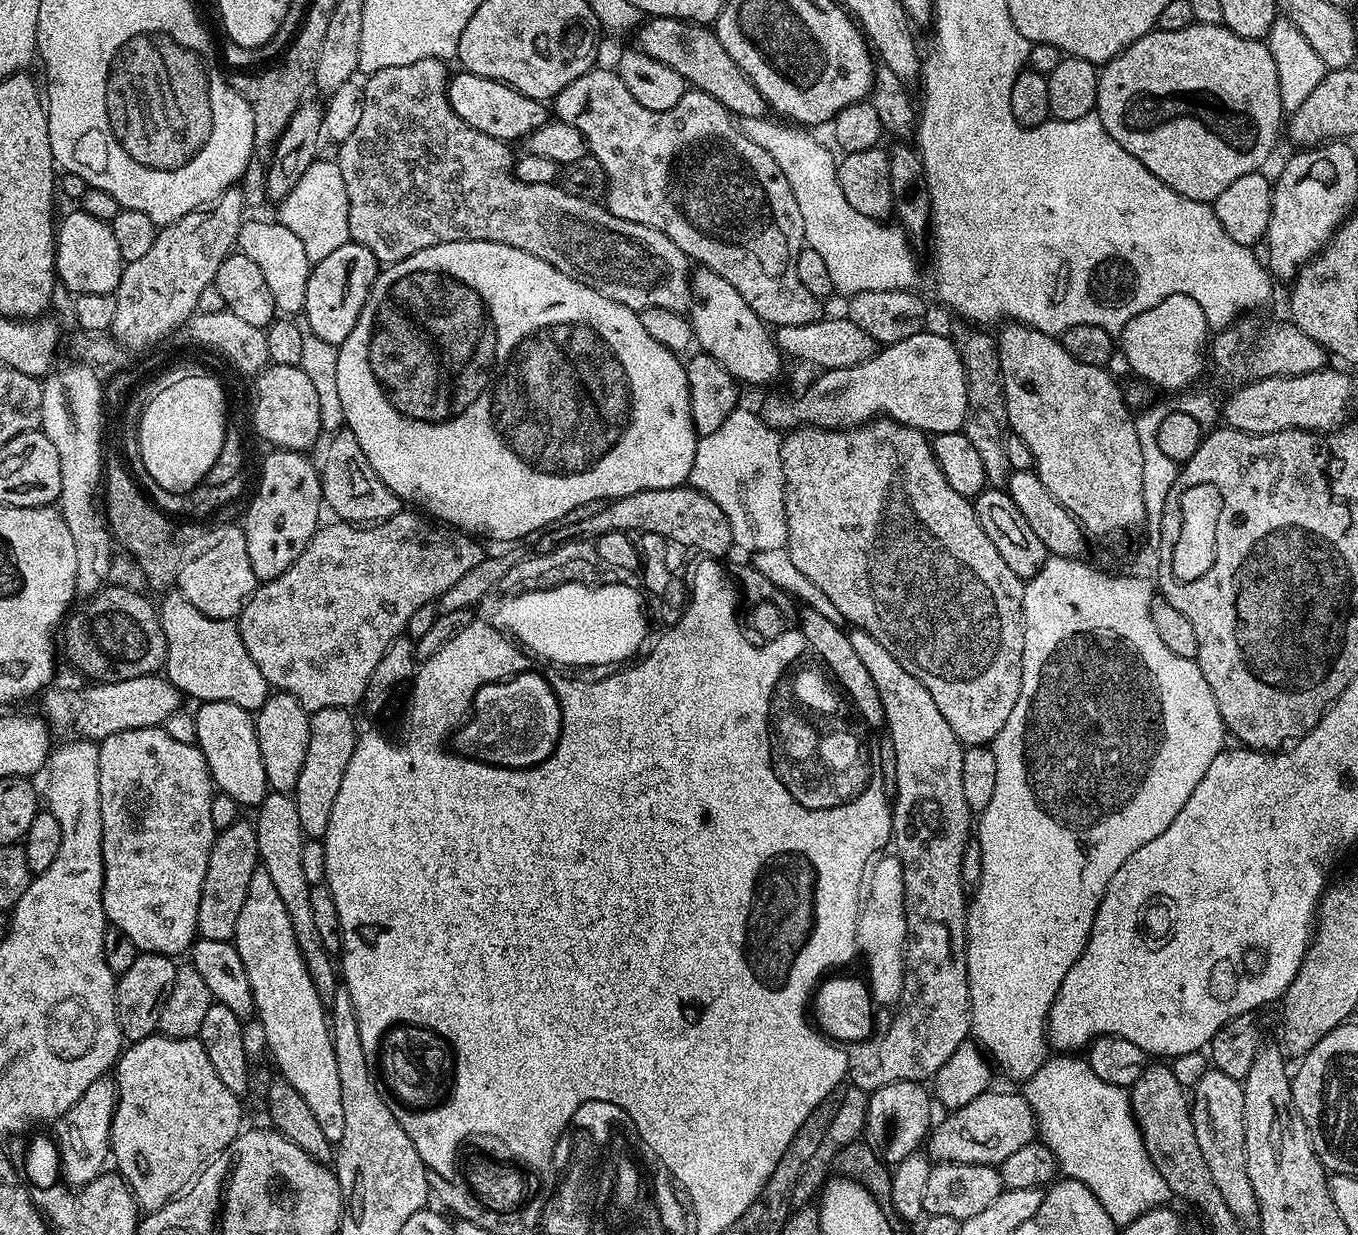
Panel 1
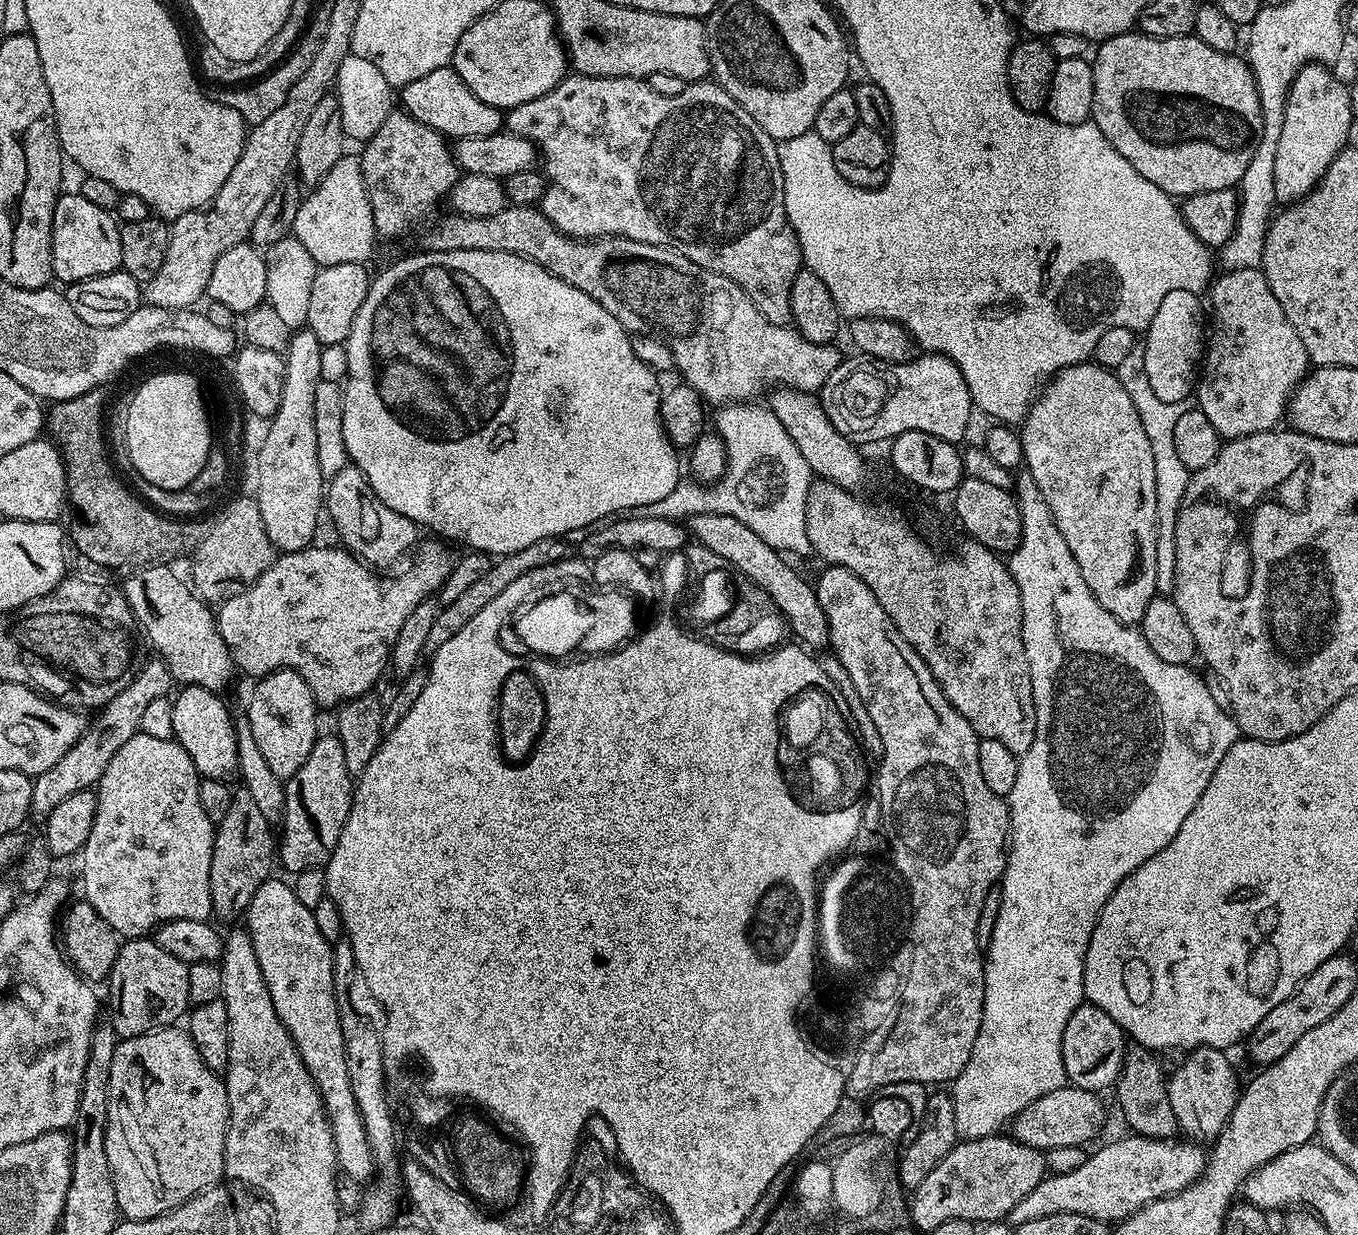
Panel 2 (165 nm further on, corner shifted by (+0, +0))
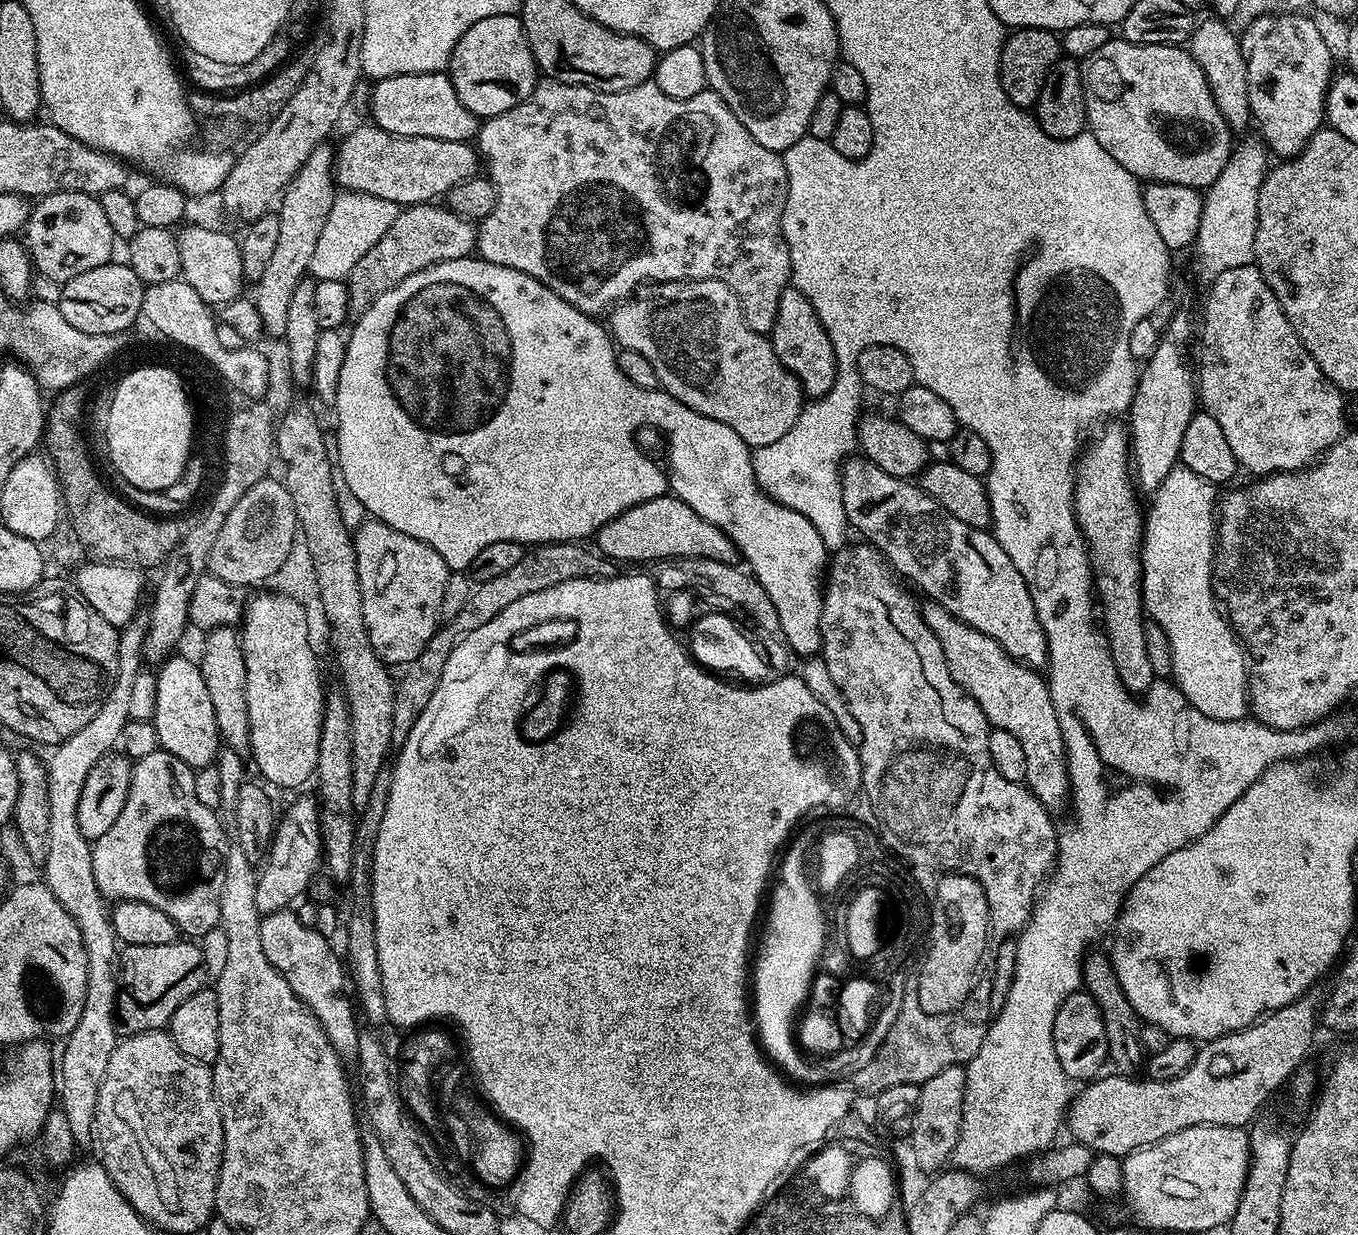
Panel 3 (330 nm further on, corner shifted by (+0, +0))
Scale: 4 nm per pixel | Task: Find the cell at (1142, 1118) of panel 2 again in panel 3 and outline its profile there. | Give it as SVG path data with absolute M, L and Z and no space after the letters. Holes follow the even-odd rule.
M1092 950L1084 957L1084 975L1082 977L1083 991L1089 992L1098 1002L1098 1010L1102 1010L1102 1022L1106 1022L1106 1046L1111 1067L1121 1076L1132 1076L1135 1068L1145 1063L1146 1051L1140 1042L1138 1033L1142 1021L1137 1016L1134 1006L1122 990L1118 982L1118 974L1114 974L1112 957L1107 951Z

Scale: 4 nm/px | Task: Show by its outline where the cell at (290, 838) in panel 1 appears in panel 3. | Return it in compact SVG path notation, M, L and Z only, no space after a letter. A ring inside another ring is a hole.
M235 627L214 628L205 636L208 637L198 663L202 682L206 682L206 694L210 694L210 706L214 706L214 722L223 745L244 758L250 752L250 714L246 710L246 658L240 645L240 632Z

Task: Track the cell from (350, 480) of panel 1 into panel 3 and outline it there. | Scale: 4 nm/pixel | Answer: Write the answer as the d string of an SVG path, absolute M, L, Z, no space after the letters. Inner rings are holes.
M368 518L354 532L362 614L370 644L384 664L406 666L430 642L442 620L443 592L450 575L448 563L429 544L402 534L381 520Z

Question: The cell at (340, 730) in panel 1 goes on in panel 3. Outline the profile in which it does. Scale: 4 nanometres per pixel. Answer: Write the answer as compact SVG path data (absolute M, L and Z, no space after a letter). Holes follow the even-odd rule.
M300 796L289 806L281 824L275 827L267 849L268 861L258 876L256 908L261 917L285 911L309 891L309 885L321 871L324 860L324 837L320 831L320 806L315 799Z

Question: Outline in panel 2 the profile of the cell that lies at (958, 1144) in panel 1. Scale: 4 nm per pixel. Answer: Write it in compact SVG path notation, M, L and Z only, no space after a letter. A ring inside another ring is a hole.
M1065 1086L1026 1106L1010 1121L1010 1134L1031 1148L1049 1150L1056 1147L1088 1146L1104 1128L1104 1104L1095 1092Z

